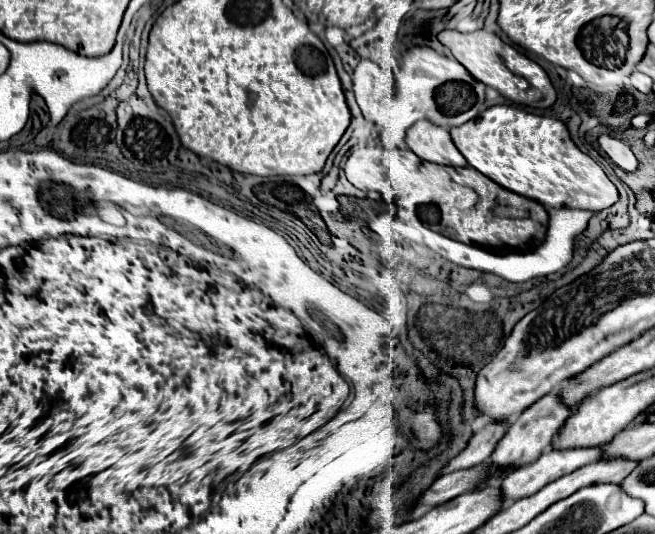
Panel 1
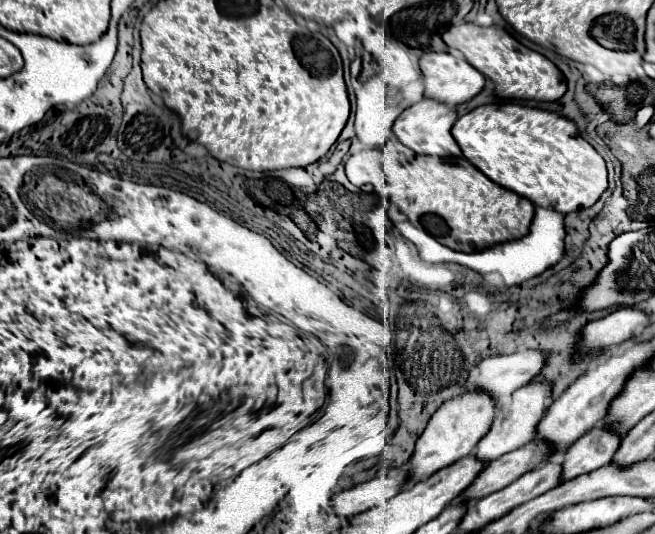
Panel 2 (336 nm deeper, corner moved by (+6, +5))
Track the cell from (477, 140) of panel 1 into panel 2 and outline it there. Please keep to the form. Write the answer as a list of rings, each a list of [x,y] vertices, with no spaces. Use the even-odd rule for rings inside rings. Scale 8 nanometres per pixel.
[[[490,103],[462,115],[452,135],[464,157],[488,179],[544,209],[558,207],[566,215],[592,207],[608,187],[606,161],[562,115],[516,103]]]

